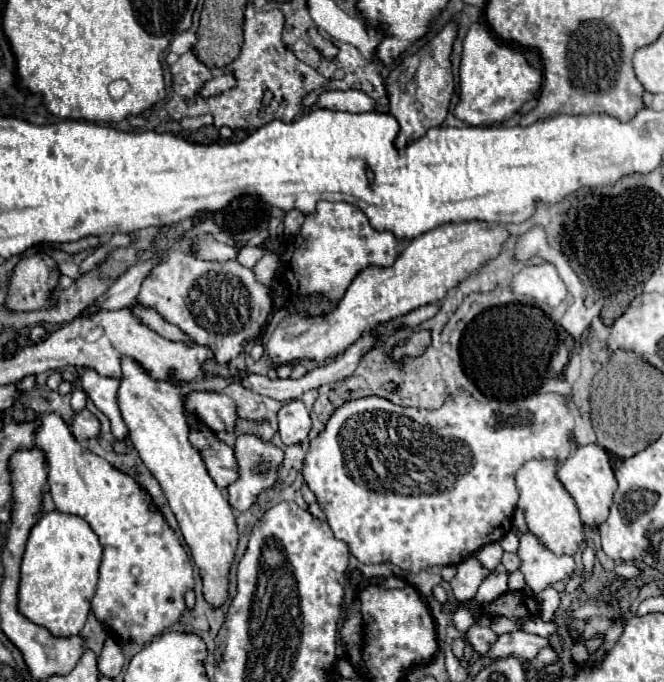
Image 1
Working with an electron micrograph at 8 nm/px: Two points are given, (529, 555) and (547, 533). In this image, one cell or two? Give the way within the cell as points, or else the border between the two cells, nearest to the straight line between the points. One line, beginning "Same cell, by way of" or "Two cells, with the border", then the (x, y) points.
Two cells, with the border (529, 532), (535, 535), (540, 540), (540, 543), (548, 551), (554, 553), (554, 555), (572, 556)

